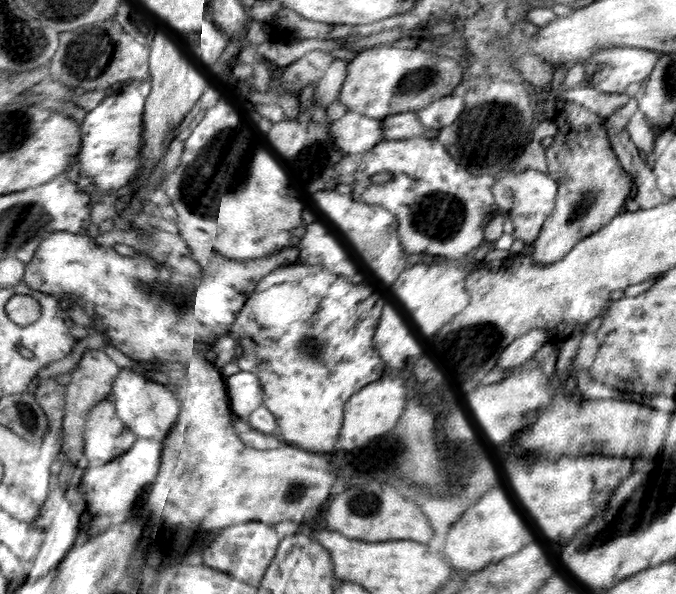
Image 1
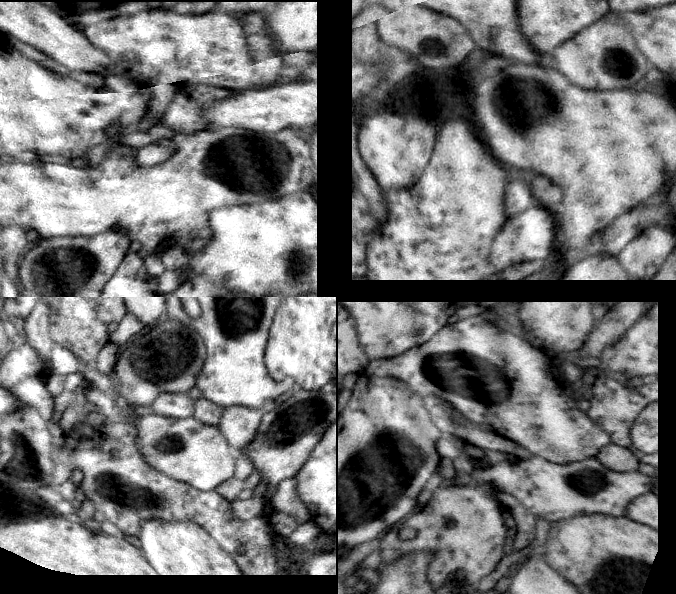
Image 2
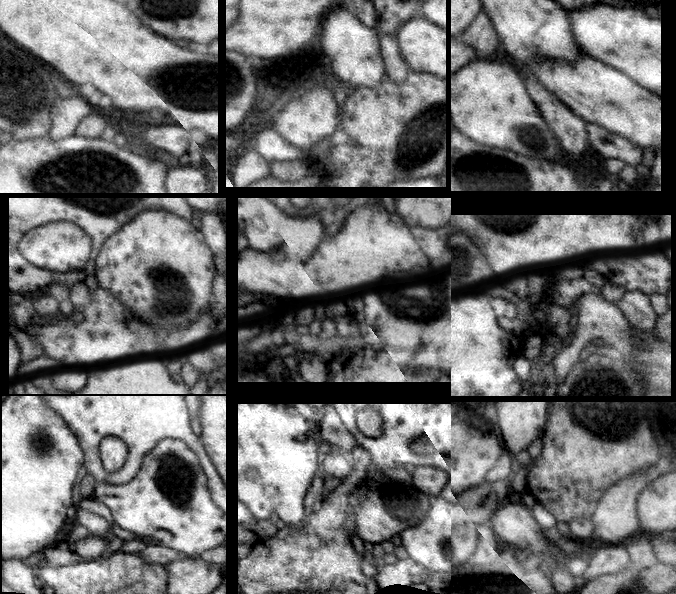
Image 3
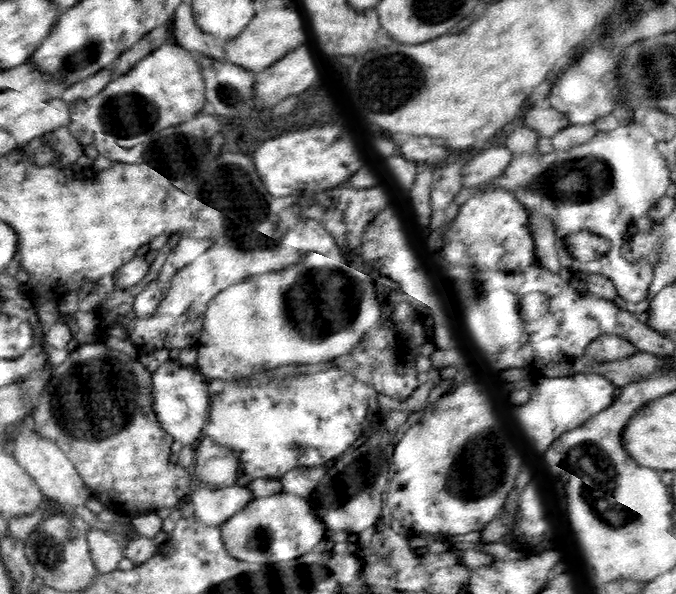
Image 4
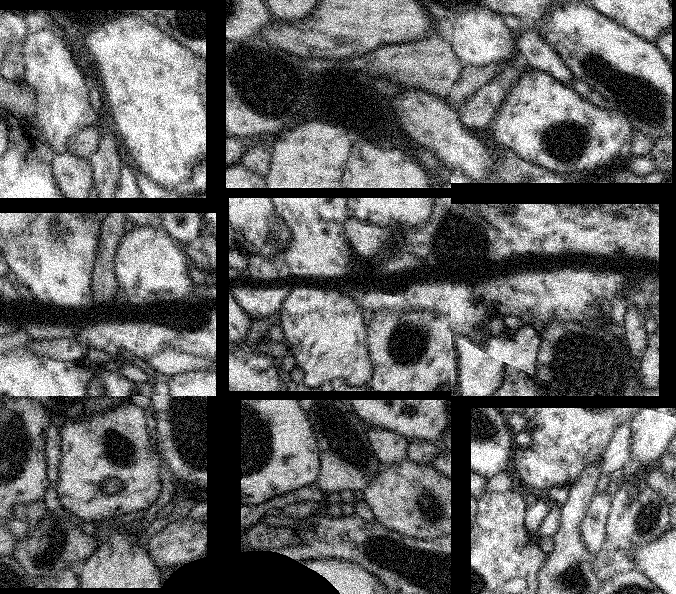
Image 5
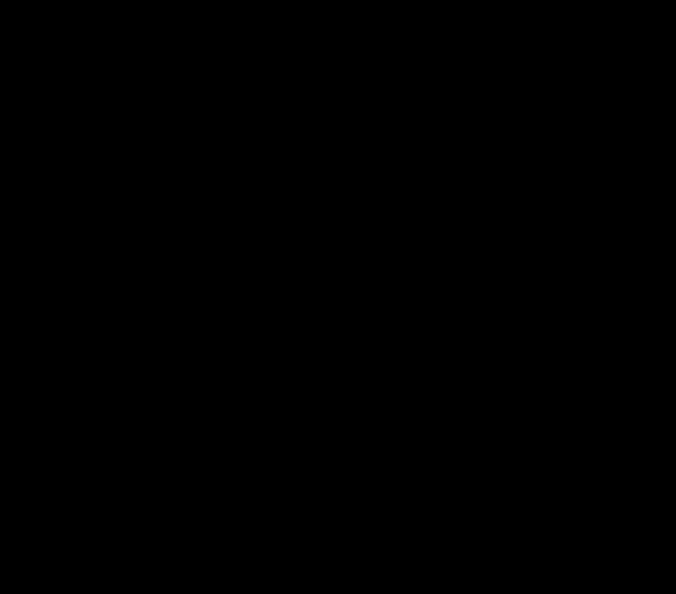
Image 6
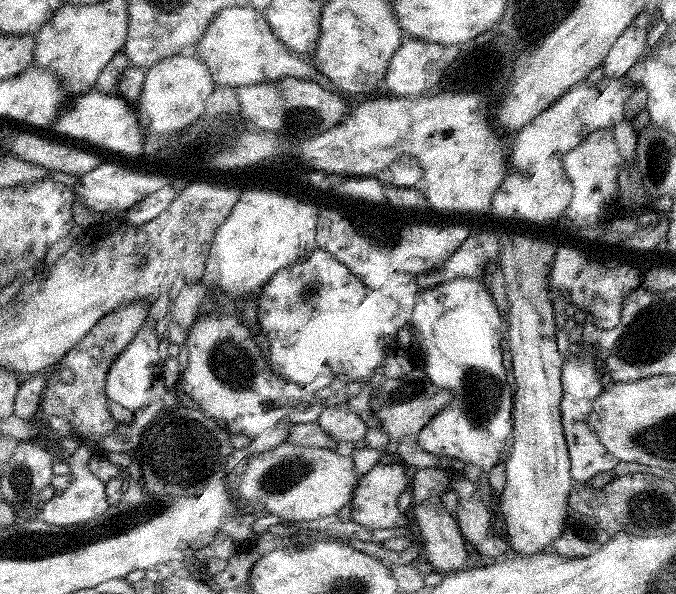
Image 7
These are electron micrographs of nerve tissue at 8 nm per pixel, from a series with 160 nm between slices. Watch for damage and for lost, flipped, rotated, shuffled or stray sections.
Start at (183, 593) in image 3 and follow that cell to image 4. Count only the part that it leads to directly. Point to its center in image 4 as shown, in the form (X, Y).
(506, 584)

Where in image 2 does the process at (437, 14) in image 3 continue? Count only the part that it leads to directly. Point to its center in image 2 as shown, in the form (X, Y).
(301, 21)

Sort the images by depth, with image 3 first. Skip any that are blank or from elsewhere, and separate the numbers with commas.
3, 4, 5, 2, 1, 7

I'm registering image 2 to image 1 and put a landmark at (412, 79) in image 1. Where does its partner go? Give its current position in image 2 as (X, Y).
(188, 446)

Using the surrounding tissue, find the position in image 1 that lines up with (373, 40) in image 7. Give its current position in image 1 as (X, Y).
(292, 580)

